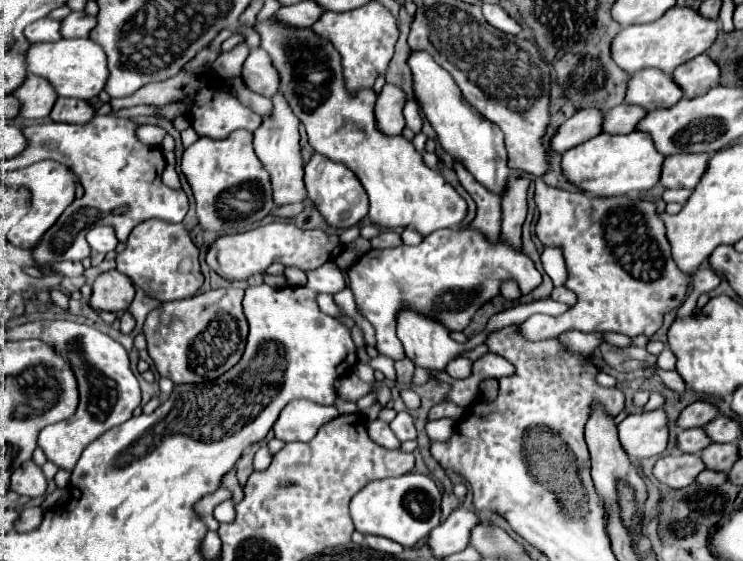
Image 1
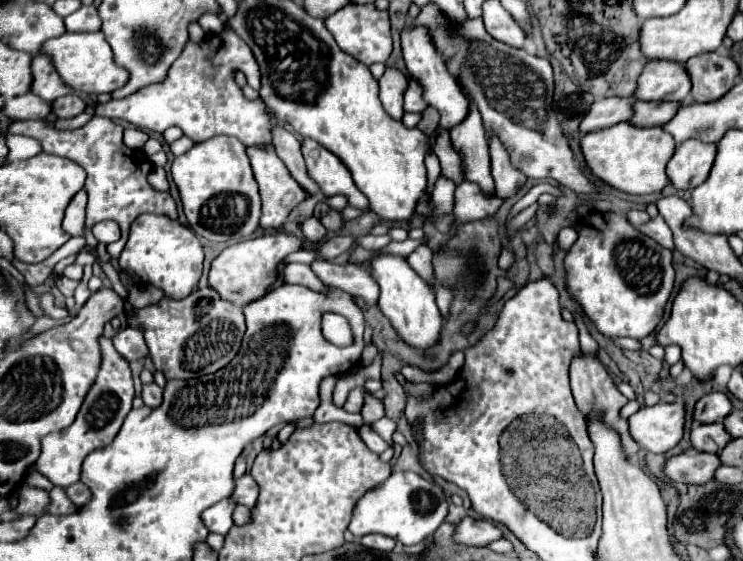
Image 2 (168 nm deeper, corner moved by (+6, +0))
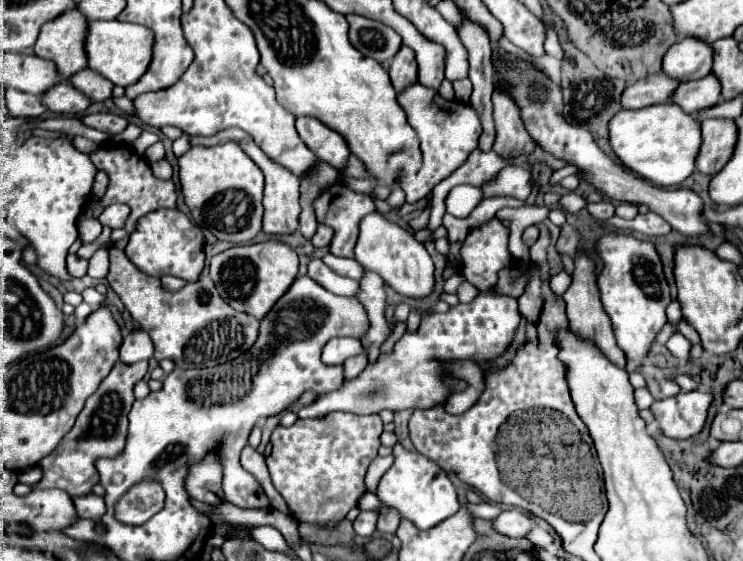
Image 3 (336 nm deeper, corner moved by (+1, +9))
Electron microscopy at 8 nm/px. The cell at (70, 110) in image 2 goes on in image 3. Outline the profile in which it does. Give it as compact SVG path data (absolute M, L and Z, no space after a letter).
M85 68L83 72L77 72L75 76L69 78L69 82L77 90L91 96L95 102L103 102L103 100L111 98L111 92L113 92L111 80L107 80L105 76L99 76L99 72L91 72L91 68Z

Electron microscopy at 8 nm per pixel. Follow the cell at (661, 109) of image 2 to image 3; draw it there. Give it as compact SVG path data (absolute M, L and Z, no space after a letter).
M710 73L705 78L701 78L701 80L683 82L675 90L671 102L679 104L687 114L701 112L703 108L713 108L715 104L721 102L719 80Z

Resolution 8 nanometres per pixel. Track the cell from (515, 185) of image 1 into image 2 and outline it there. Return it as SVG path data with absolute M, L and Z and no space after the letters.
M492 137L490 141L490 157L492 157L492 177L496 183L496 197L506 201L526 183L526 175L510 165L508 153L496 137Z

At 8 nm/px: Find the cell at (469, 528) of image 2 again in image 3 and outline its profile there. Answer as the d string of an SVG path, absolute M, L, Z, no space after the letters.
M513 508L513 510L501 512L501 516L493 520L493 524L495 524L495 530L505 534L505 536L523 538L535 526L535 520L531 514L523 512L521 508Z

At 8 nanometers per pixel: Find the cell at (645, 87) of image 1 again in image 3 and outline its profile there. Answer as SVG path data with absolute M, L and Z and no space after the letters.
M685 36L667 50L663 58L663 72L687 82L707 76L711 72L711 64L711 44L705 40L695 40L693 36Z

